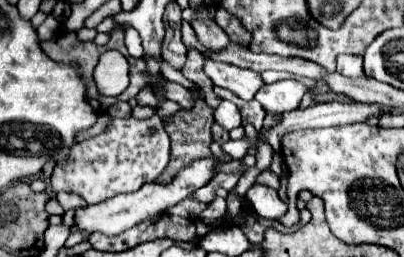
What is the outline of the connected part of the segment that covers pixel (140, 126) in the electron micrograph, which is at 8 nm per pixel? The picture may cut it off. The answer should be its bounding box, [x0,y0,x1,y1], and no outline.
[51,115,169,203]

